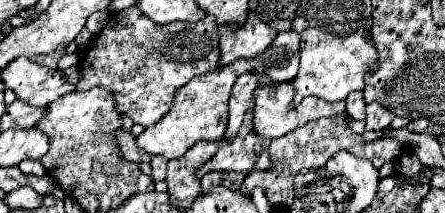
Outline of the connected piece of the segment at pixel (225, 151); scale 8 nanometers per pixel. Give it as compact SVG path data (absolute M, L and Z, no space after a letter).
M253 110L245 114L245 122L233 142L221 140L217 154L199 170L199 178L211 170L237 170L237 172L251 172L253 168L265 170L273 166L269 162L269 140L257 138L253 134Z

